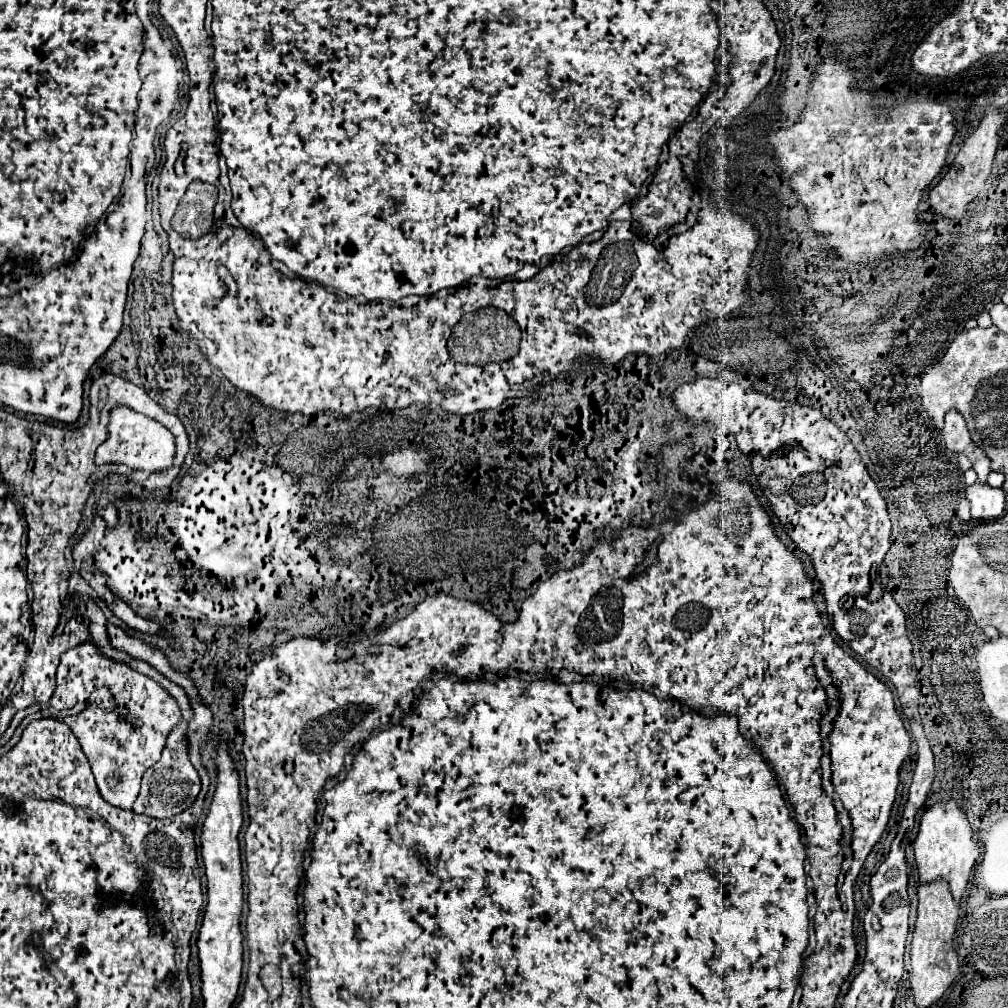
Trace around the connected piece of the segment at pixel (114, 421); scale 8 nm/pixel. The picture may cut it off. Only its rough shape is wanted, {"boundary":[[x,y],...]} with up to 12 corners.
{"boundary":[[114,407],[96,463],[160,471],[174,439],[158,421]]}

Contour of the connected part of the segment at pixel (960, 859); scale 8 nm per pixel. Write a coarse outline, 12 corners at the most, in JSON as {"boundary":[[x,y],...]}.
{"boundary":[[956,801],[920,819],[922,883],[946,879],[956,901],[980,855]]}

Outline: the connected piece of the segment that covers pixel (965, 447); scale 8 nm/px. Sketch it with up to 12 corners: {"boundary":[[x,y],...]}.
{"boundary":[[950,409],[942,437],[954,453],[964,453],[986,483],[990,459],[974,445],[964,417]]}

